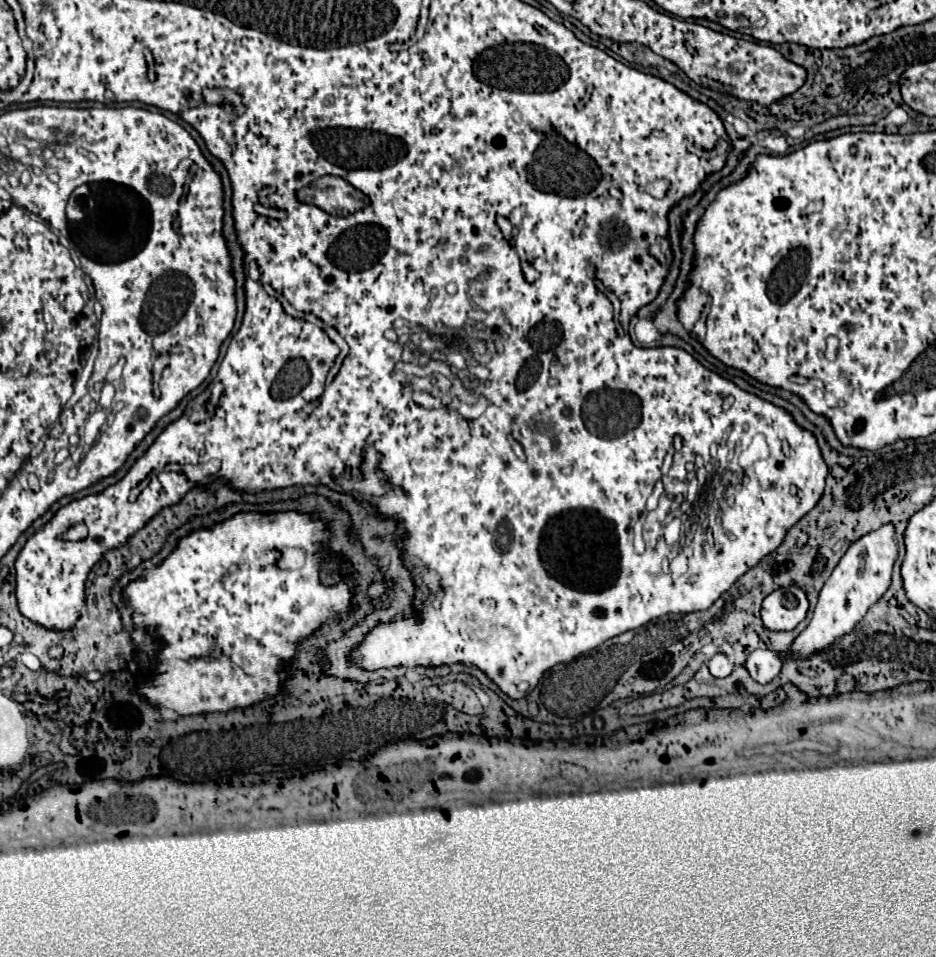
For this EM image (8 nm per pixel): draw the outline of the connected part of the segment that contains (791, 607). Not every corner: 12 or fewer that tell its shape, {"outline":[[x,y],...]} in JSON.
{"outline":[[800,587],[772,591],[762,621],[792,631],[808,613]]}

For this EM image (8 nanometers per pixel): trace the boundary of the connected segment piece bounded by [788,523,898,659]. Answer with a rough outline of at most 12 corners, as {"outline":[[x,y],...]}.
{"outline":[[894,525],[854,541],[788,653],[804,659],[850,633],[888,591]]}

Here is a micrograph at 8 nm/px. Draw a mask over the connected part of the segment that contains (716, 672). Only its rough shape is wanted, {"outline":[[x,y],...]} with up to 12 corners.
{"outline":[[716,653],[708,661],[714,677],[728,677],[732,665],[724,653]]}

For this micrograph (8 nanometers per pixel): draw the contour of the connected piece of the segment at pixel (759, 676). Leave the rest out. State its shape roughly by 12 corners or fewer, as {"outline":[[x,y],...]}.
{"outline":[[756,649],[746,669],[766,685],[780,673],[784,659],[778,651]]}

